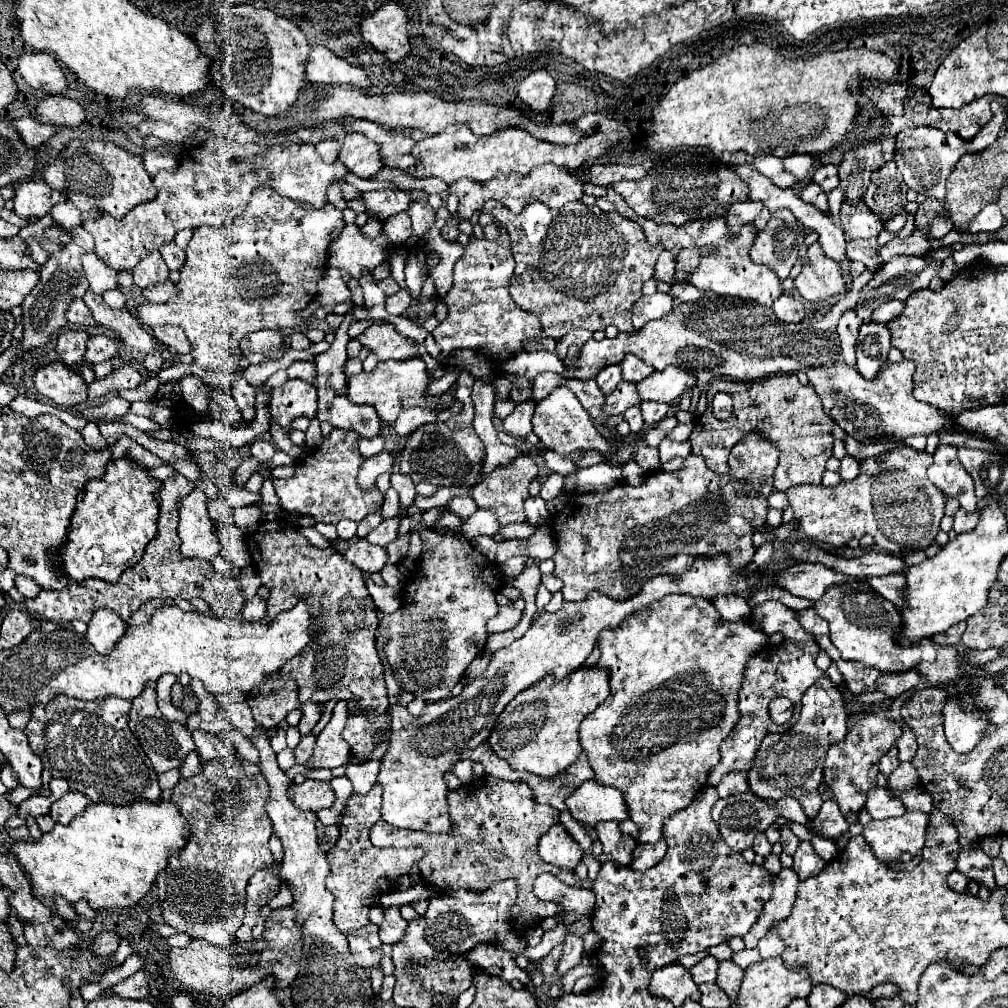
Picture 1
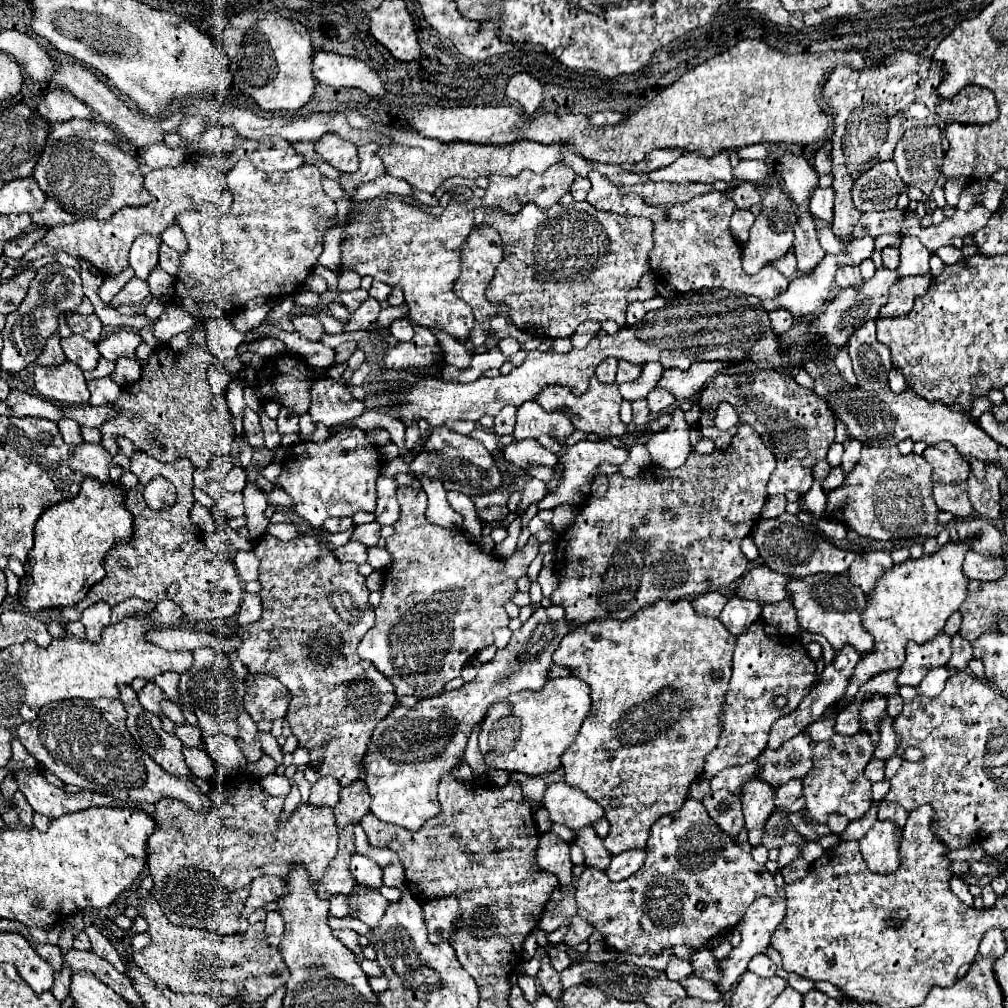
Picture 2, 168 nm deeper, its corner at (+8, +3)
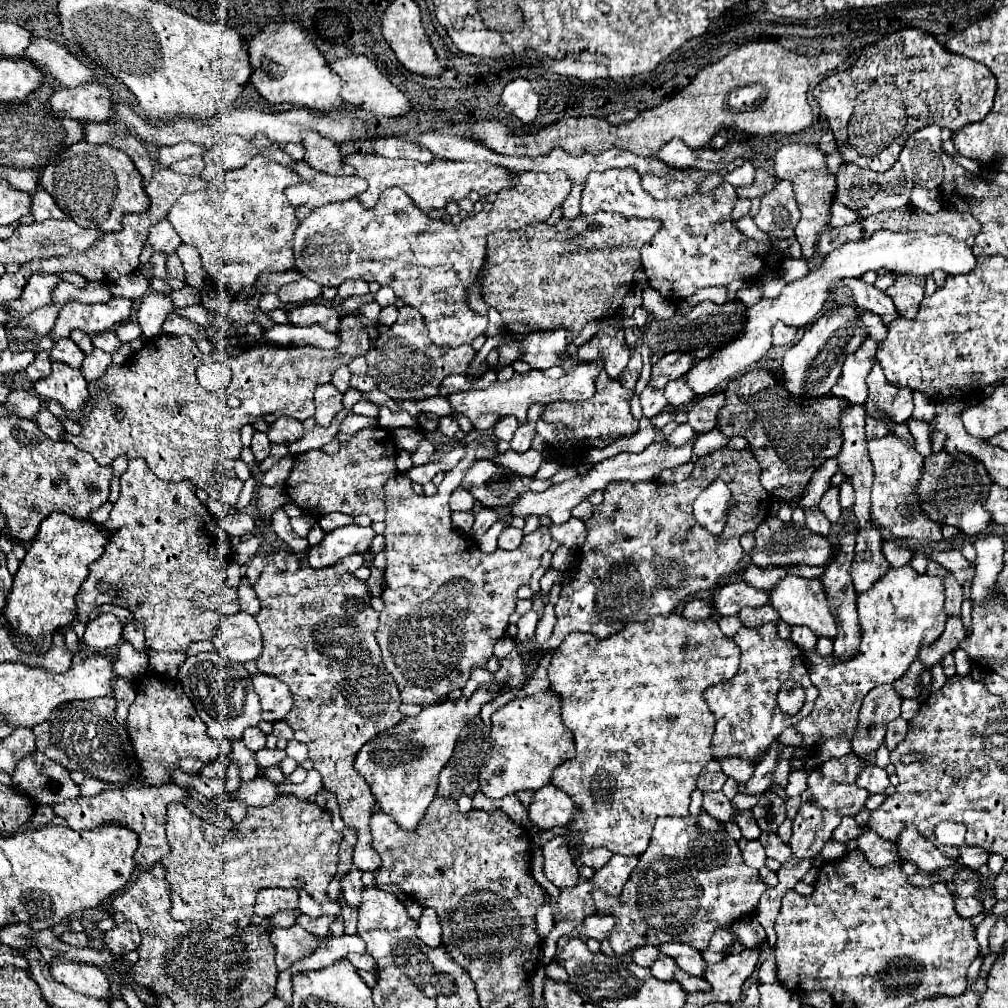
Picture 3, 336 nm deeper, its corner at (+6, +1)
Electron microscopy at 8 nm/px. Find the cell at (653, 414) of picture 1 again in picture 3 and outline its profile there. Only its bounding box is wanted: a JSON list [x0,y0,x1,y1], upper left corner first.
[663,378,695,408]

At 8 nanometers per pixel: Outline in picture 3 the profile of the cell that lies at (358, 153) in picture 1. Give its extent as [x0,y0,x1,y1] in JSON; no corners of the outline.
[303,132,355,174]

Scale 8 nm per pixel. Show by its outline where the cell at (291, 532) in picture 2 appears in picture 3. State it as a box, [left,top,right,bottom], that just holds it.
[237,534,263,564]

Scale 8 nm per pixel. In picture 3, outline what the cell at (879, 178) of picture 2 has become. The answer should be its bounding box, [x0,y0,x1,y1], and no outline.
[835,162,913,216]

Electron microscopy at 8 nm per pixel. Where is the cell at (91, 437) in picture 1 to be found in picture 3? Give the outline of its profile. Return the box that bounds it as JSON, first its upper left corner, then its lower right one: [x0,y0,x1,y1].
[35,410,65,440]

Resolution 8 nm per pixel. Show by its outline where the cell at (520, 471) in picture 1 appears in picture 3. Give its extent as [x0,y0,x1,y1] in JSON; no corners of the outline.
[471,506,499,538]

